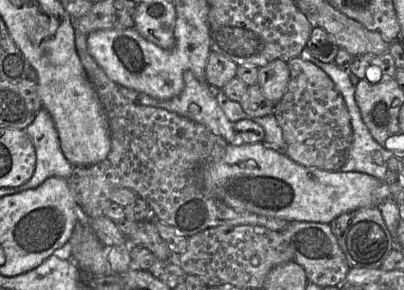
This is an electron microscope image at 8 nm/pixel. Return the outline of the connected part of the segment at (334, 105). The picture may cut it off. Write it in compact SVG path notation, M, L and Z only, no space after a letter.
M297 57L287 64L290 71L287 90L280 102L274 106L274 116L282 129L285 141L283 152L304 167L340 171L349 157L353 139L351 119L343 96L331 78L313 63Z

